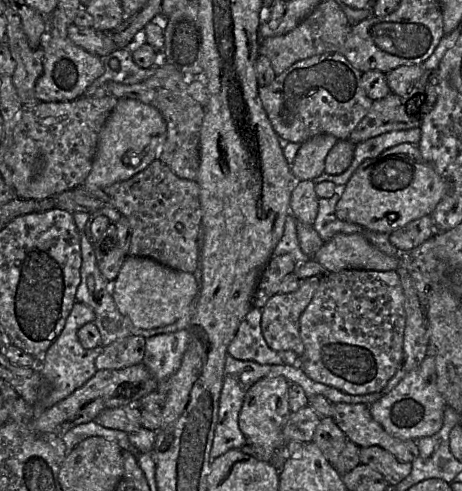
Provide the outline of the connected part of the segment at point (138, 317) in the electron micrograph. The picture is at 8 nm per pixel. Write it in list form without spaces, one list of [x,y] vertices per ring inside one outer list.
[[[128,255],[112,282],[113,299],[119,312],[141,329],[164,327],[176,322],[197,294],[193,273],[169,268],[151,258]]]

